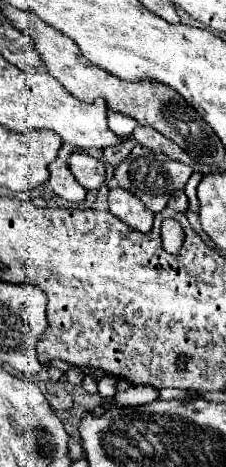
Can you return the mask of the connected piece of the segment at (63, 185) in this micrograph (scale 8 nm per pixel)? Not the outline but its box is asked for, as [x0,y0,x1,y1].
[49,158,87,202]

